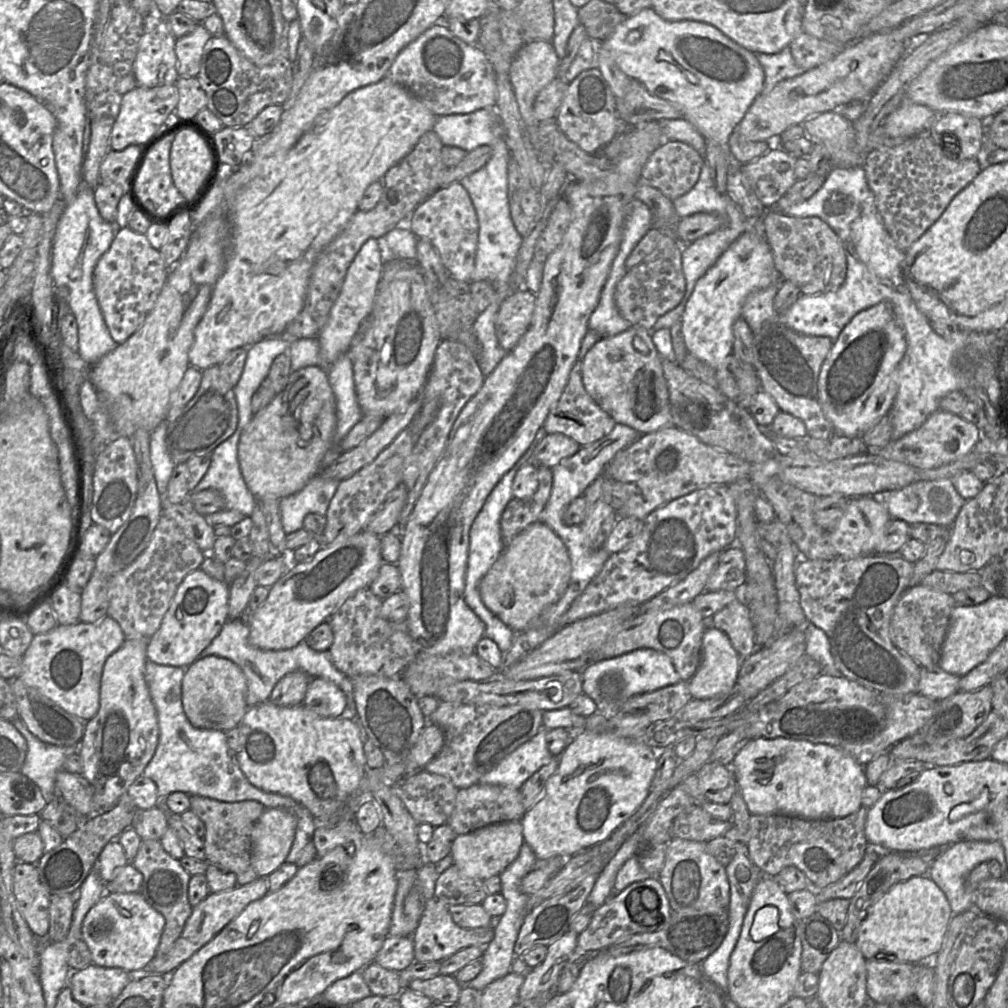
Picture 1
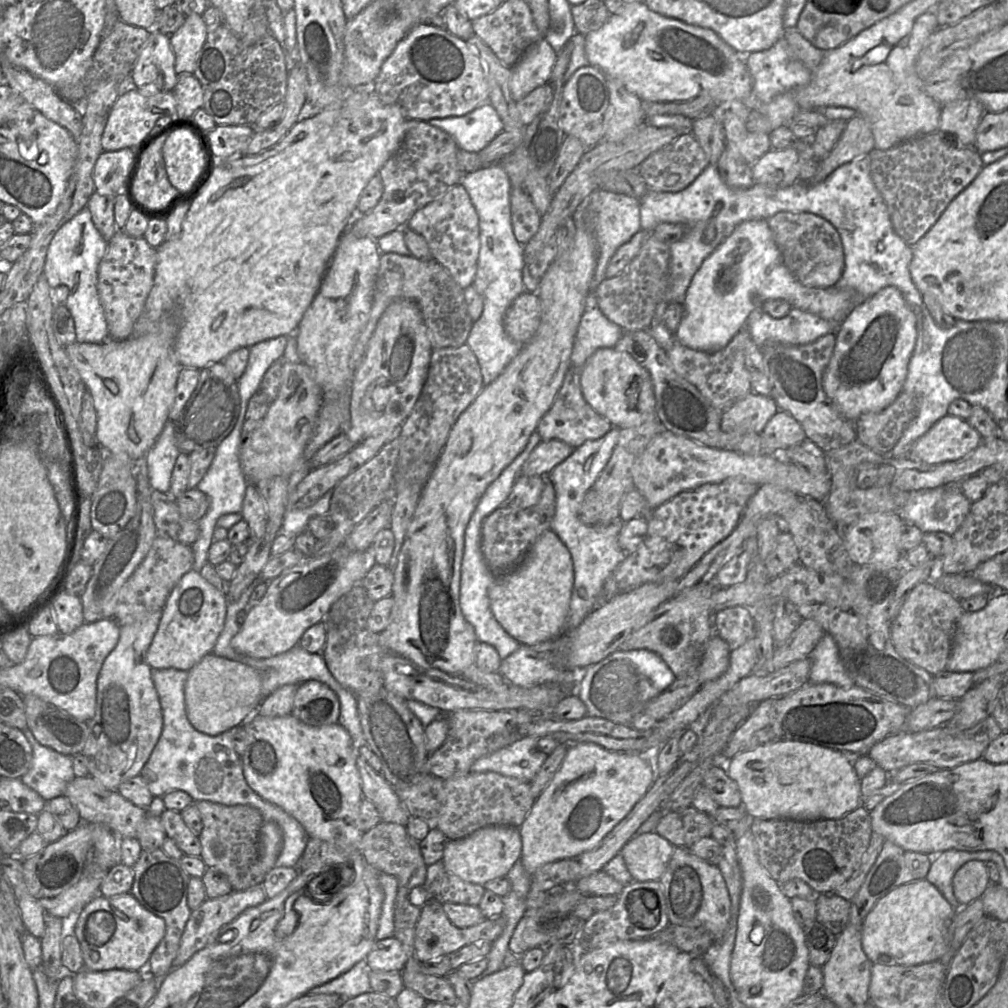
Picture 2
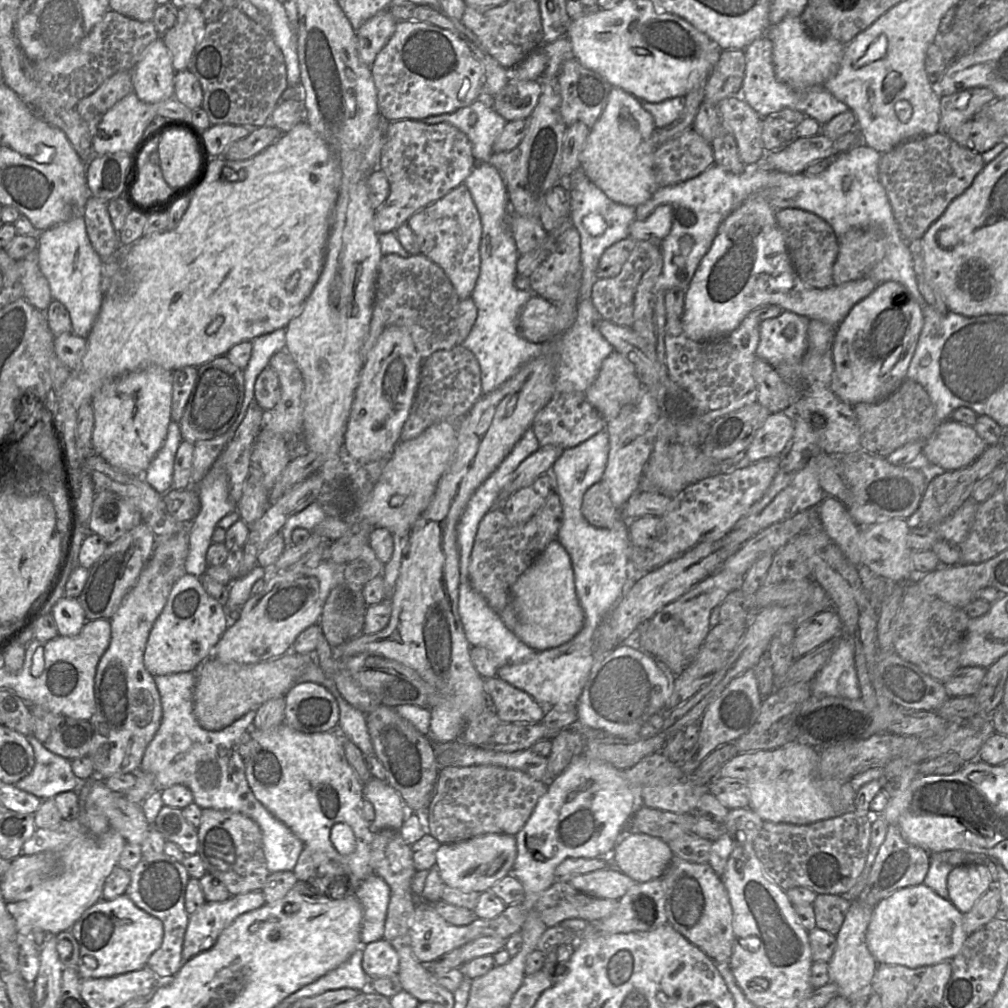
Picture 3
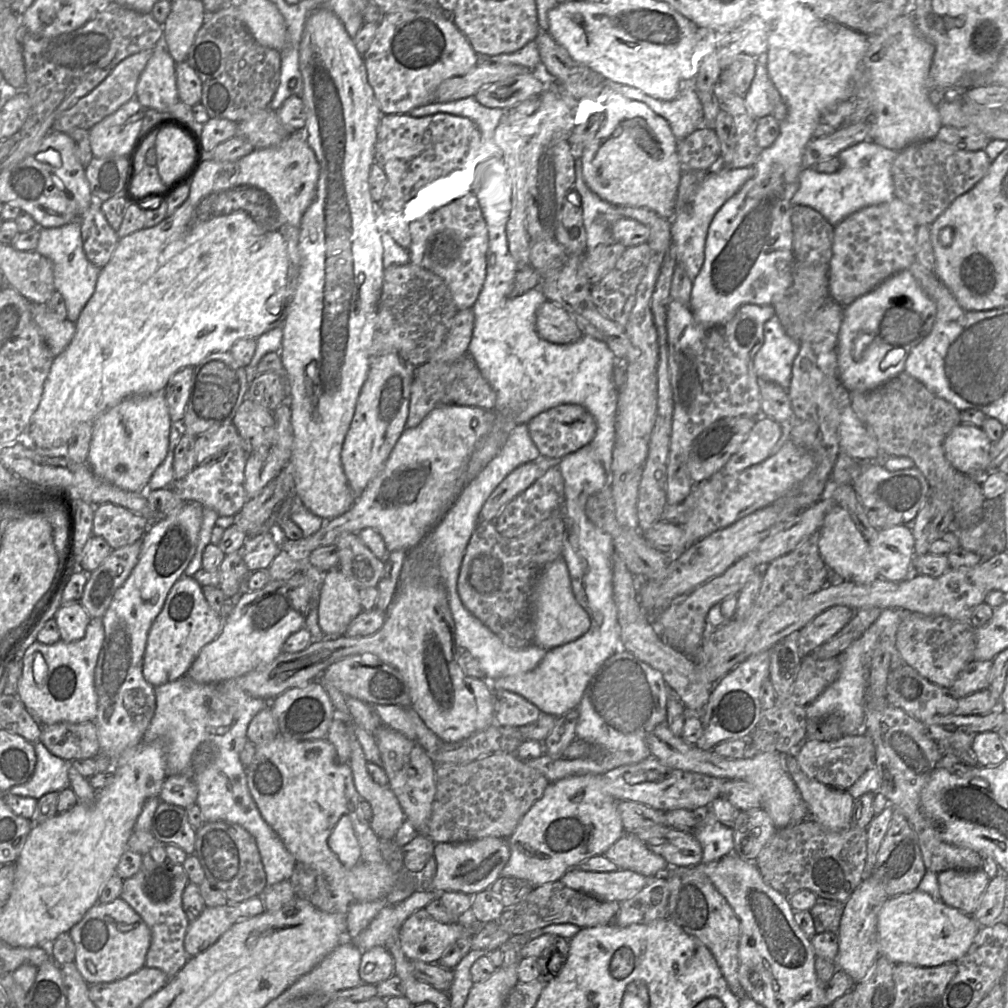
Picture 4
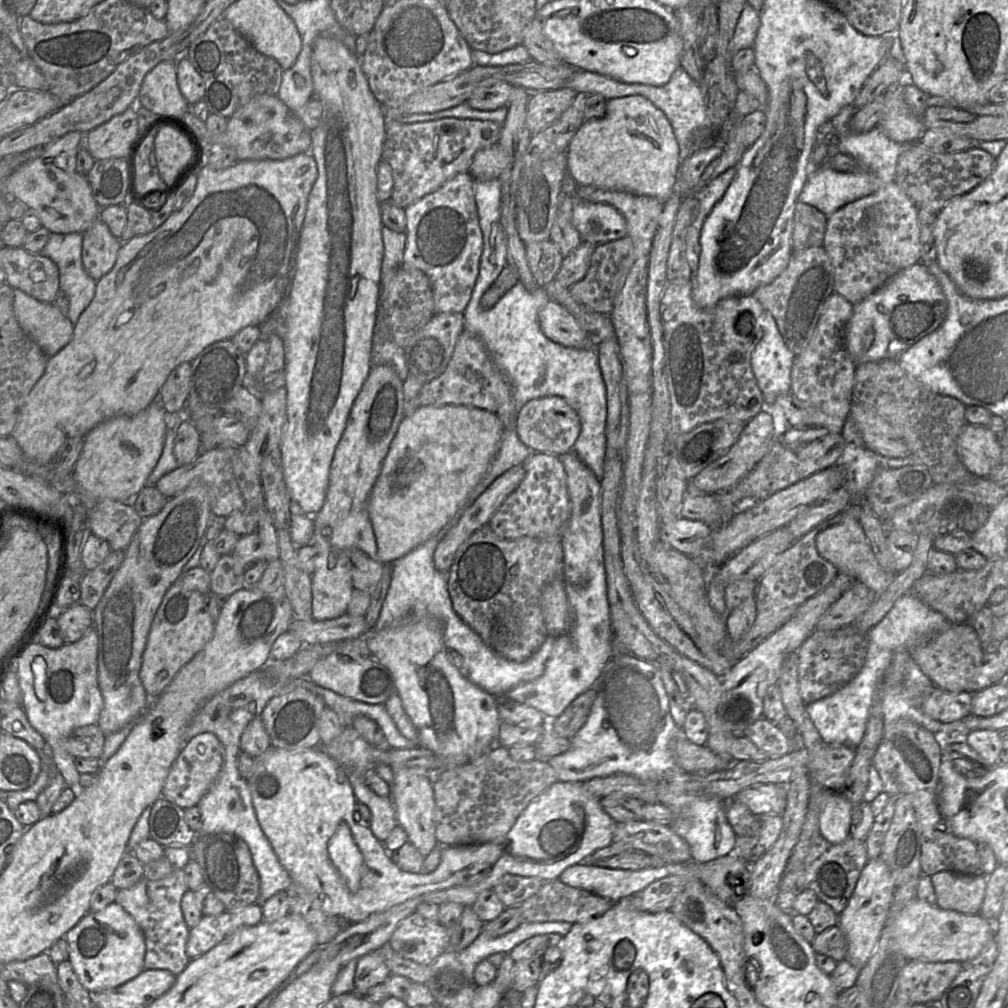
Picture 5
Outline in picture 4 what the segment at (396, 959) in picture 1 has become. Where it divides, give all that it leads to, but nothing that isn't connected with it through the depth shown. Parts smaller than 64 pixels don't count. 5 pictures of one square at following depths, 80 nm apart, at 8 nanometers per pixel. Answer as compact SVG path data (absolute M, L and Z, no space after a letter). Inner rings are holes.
M385 946L362 951L359 976L363 983L377 985L394 974L394 960Z

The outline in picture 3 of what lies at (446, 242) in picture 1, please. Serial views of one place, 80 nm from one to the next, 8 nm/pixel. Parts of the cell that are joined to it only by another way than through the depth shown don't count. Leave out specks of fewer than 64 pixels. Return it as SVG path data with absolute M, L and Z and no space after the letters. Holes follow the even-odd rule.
M462 183L445 196L414 213L407 221L417 237L420 254L445 272L460 300L471 297L480 274L482 224L467 186Z

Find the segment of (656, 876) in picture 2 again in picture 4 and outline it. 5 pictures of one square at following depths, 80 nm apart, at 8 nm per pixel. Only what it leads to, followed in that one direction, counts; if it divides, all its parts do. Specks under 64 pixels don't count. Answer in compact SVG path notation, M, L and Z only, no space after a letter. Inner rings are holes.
M625 833L603 854L621 870L631 870L646 877L655 877L670 865L651 851L635 834Z

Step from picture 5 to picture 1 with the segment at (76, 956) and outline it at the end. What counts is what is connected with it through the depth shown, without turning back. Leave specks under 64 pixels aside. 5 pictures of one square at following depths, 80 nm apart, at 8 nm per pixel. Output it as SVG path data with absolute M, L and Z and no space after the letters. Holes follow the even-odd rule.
M140 892L104 893L101 899L88 911L82 923L82 940L87 944L92 963L101 967L121 968L132 975L144 973L148 963L156 955L165 927L165 918L152 908Z

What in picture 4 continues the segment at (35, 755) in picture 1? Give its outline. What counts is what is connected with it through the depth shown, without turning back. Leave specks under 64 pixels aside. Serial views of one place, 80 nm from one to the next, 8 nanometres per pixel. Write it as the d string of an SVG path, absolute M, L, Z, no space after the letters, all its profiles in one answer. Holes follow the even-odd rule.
M42 742L32 744L36 753L33 774L25 783L15 785L7 792L38 800L47 793L60 792L70 787L68 776L70 763L52 754Z

